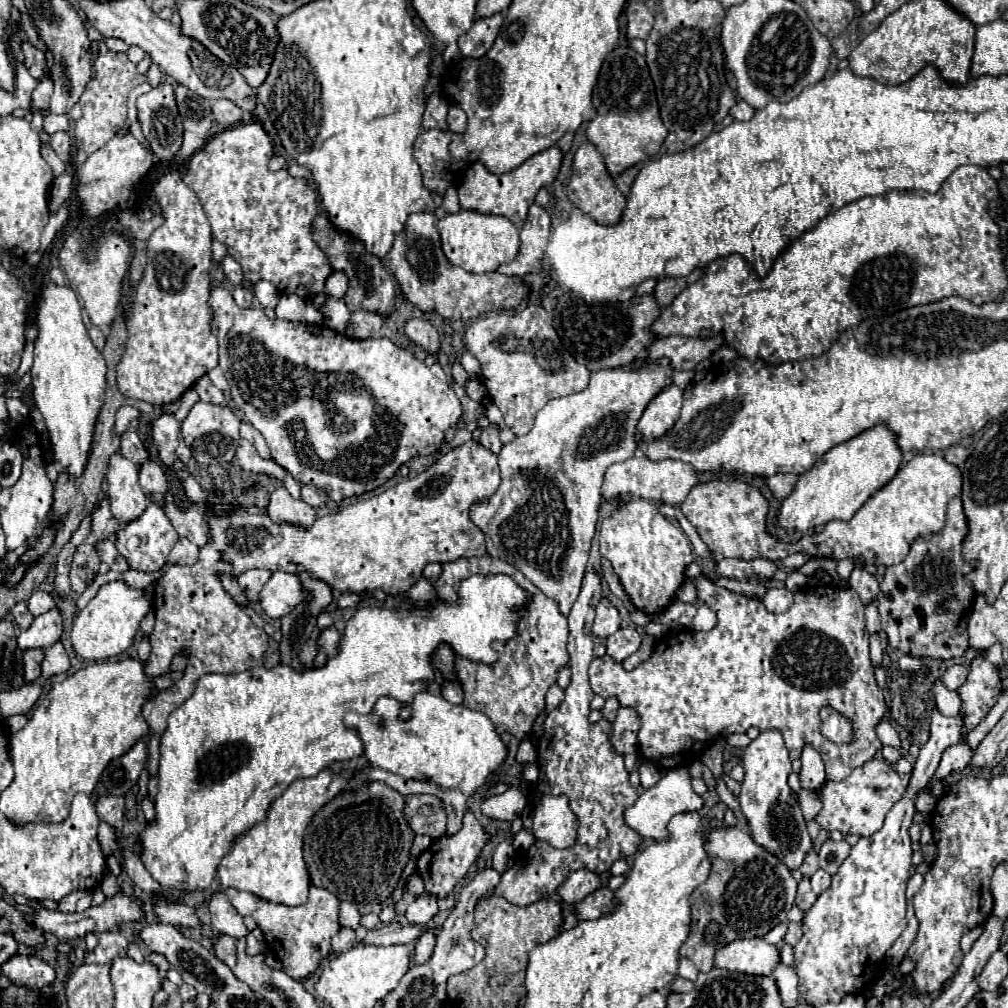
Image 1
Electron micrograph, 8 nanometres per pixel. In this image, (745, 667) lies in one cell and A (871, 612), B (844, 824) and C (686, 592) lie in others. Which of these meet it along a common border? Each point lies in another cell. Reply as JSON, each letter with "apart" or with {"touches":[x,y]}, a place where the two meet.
{"A":{"touches":[865,621]},"B":{"touches":[850,773]},"C":{"touches":[695,589]}}

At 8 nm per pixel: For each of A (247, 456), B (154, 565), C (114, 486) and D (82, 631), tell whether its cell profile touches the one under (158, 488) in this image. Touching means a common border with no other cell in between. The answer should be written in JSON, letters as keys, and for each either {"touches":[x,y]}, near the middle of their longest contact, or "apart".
{"A":"apart","B":{"touches":[157,505]},"C":{"touches":[141,486]},"D":"apart"}

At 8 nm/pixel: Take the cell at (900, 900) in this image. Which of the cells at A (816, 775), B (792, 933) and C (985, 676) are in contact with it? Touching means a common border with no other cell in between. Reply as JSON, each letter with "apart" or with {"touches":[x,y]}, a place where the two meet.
{"A":"apart","B":{"touches":[801,936]},"C":{"touches":[962,725]}}

